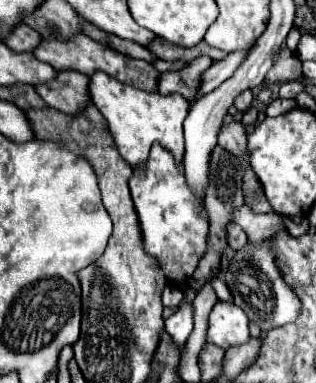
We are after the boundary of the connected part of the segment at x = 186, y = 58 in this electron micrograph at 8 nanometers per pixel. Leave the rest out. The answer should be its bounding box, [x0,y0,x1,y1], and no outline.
[147,37,227,63]

